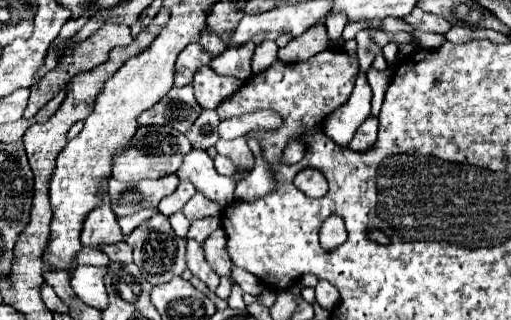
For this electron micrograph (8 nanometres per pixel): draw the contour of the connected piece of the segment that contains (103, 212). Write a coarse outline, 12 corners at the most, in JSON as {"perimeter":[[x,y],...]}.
{"perimeter":[[107,178],[97,192],[101,204],[87,214],[81,242],[99,248],[123,238],[111,210]]}

